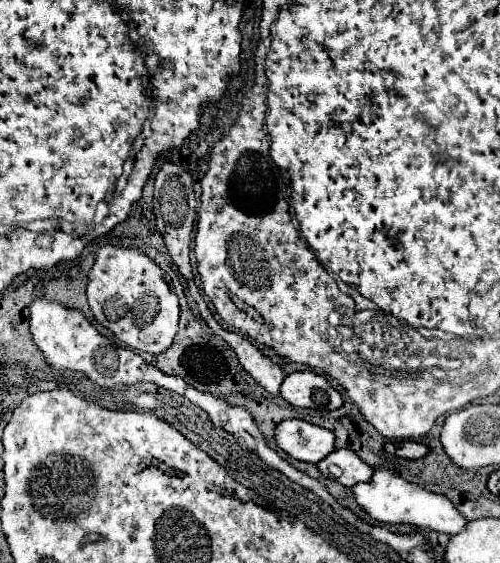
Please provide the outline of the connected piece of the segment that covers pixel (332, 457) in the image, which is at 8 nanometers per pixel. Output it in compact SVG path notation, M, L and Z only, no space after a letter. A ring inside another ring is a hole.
M335 449L333 453L329 453L325 459L321 459L317 463L317 469L323 477L327 477L327 479L331 477L333 481L341 483L343 487L353 487L357 483L367 483L367 479L371 479L371 473L373 473L373 469L367 467L367 463L363 463L351 449ZM331 463L341 467L341 471L343 471L341 477L329 475L327 467Z

